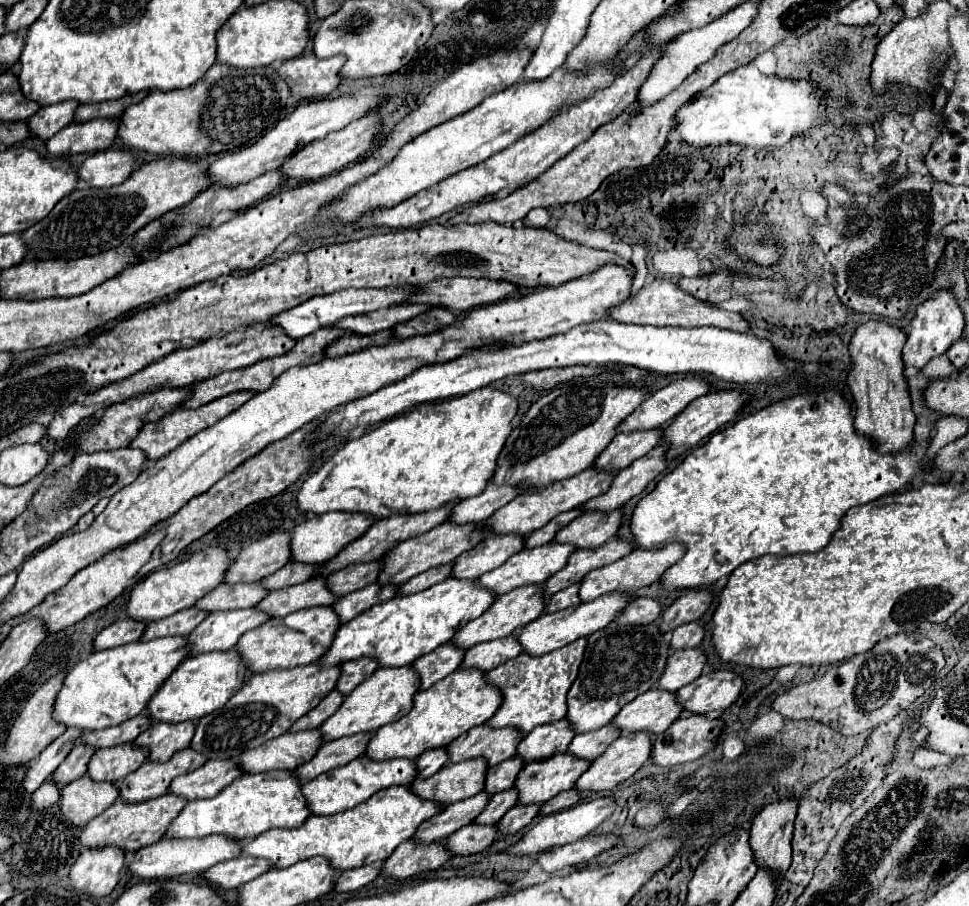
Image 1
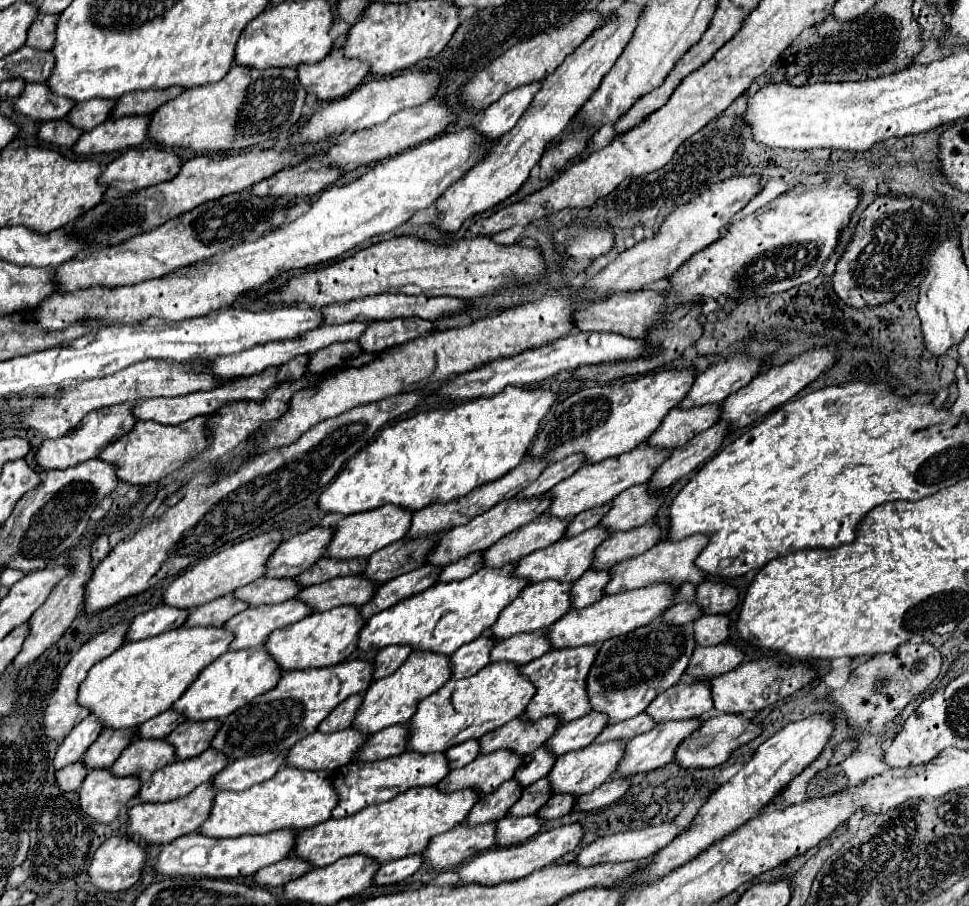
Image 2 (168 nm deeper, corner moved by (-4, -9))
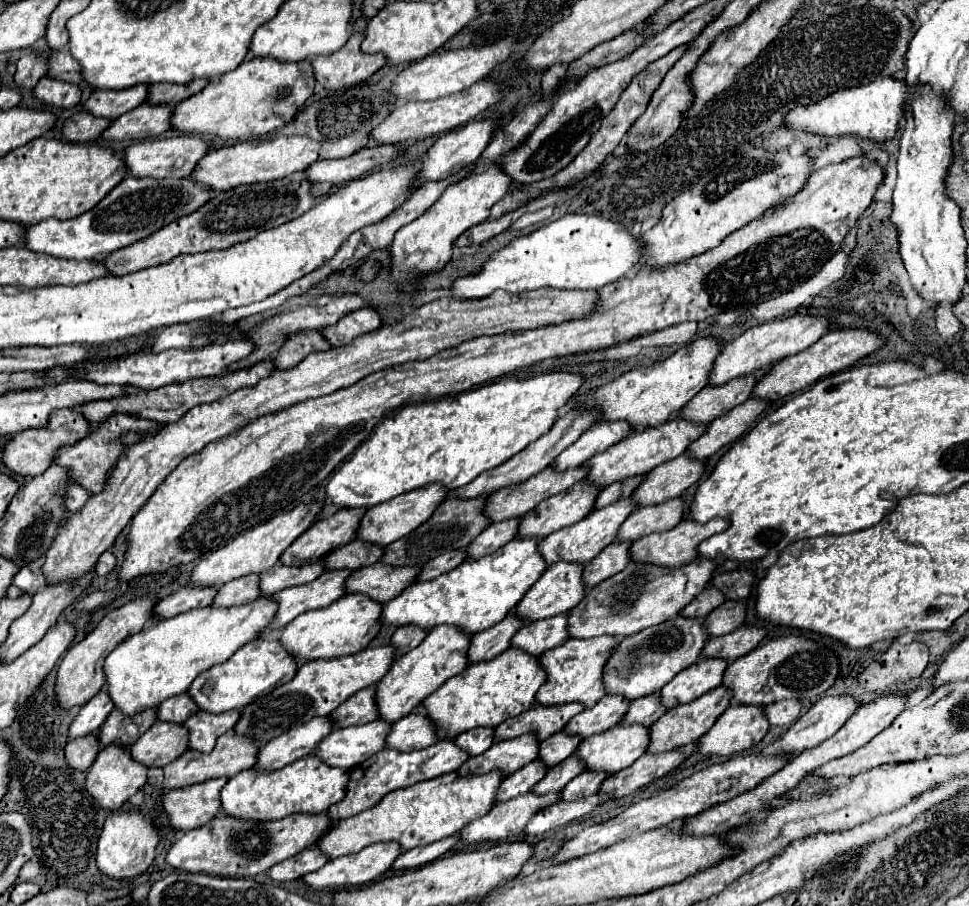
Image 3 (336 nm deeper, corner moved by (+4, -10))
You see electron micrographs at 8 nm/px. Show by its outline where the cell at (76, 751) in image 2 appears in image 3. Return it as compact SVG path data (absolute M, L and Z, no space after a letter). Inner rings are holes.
M99 691L97 697L93 697L93 701L89 701L87 705L81 707L81 711L77 713L77 717L73 719L73 723L69 727L67 739L73 741L73 739L85 737L89 733L95 733L105 723L111 709L113 709L113 705L109 705L109 697L105 697L105 691Z

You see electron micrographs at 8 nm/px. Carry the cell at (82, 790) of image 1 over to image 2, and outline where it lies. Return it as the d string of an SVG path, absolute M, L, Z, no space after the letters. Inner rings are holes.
M109 768L89 772L79 788L81 808L97 822L113 822L129 800L139 792L141 782L135 776L117 778Z

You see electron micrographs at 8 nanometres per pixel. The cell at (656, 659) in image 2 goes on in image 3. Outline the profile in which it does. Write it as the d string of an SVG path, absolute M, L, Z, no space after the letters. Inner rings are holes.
M681 615L667 619L661 625L647 627L635 635L623 637L603 667L601 681L607 695L621 695L625 701L635 701L663 689L679 671L693 665L707 641L707 633L701 621L693 621Z

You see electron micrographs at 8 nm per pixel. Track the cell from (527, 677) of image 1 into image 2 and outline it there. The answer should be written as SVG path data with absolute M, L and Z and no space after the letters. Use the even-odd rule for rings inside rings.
M589 644L589 646L575 646L575 648L553 648L541 658L523 664L521 674L529 676L537 688L537 694L533 696L533 700L525 710L527 718L539 720L547 714L559 714L561 722L571 722L575 718L585 716L591 710L589 696L585 692L585 680L589 668L593 666L595 656L597 656L597 644Z

